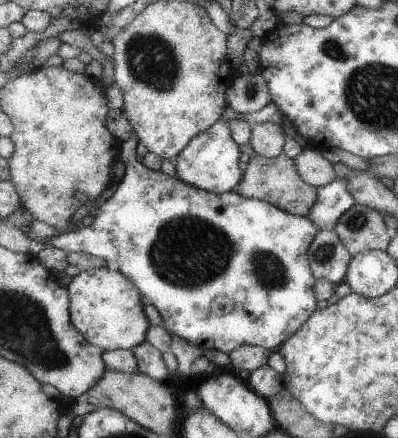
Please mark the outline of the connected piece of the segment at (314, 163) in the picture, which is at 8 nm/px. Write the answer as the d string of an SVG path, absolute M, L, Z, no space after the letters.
M319 148L302 149L295 159L301 176L311 186L321 188L337 180L335 166L321 154Z

